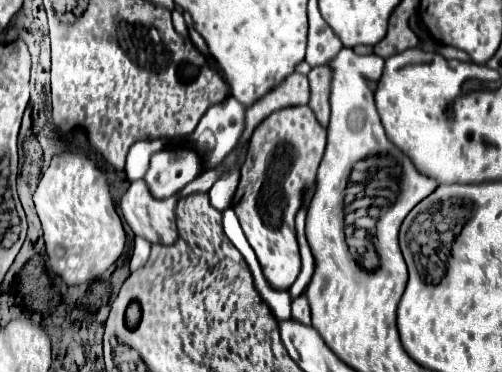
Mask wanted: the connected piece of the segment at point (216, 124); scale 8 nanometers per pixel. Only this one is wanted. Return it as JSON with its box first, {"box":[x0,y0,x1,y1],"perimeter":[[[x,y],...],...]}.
{"box":[210,96,246,168],"perimeter":[[[228,96],[218,106],[210,106],[210,130],[216,136],[216,146],[210,154],[210,168],[216,168],[224,156],[240,142],[246,122],[246,106],[234,96]]]}

